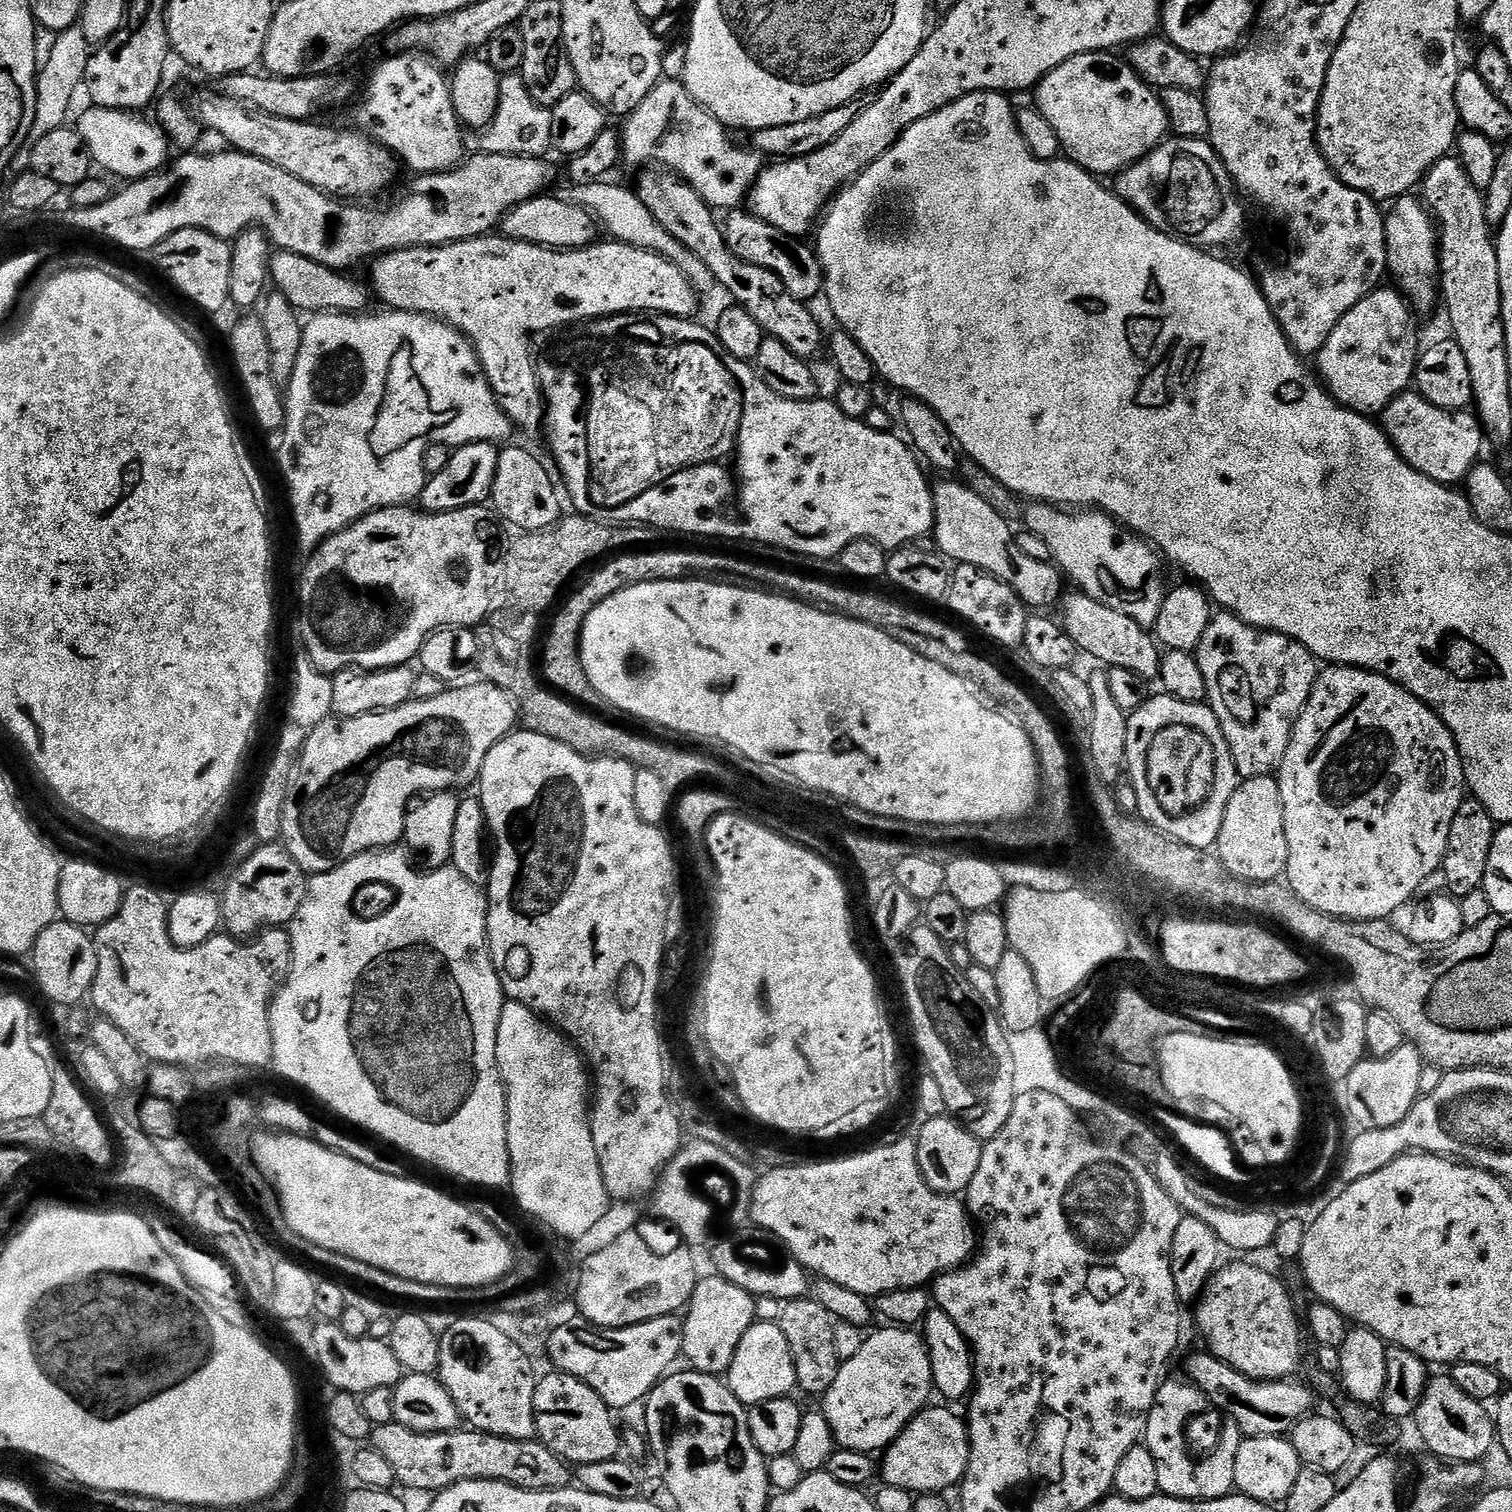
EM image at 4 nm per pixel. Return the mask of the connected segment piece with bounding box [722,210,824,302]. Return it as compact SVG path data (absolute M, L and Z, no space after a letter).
M732 210L727 213L728 221L723 221L724 237L730 246L730 250L738 258L758 266L762 270L770 270L782 278L786 290L794 294L794 298L805 302L812 302L824 291L824 267L820 264L820 258L811 247L804 245L803 239L786 234L770 222L762 222L762 218L753 216L748 210Z

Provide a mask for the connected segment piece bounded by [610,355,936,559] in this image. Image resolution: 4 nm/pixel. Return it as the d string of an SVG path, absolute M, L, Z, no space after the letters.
M725 355L724 365L730 370L730 374L740 386L741 394L744 395L740 437L736 439L736 452L738 457L740 456L740 516L727 516L724 513L724 507L732 500L732 476L729 469L722 466L719 472L693 472L691 468L673 471L669 475L672 476L669 480L668 477L661 479L660 483L655 484L650 490L638 494L638 498L626 502L626 506L611 509L610 516L615 523L621 526L643 524L653 530L665 528L668 532L681 532L684 536L721 536L724 540L753 540L756 544L773 544L776 548L797 552L800 558L815 557L816 559L839 557L840 551L846 546L850 546L850 542L855 540L873 540L885 550L899 550L911 545L917 537L933 531L936 522L934 498L932 497L933 485L930 480L928 484L927 478L924 477L925 469L922 467L917 453L903 439L900 441L892 432L870 430L870 426L866 426L863 420L846 418L846 414L842 414L842 410L838 410L838 406L831 399L791 400L790 398L782 398L782 394L774 394L774 390L770 390L770 386L766 386L766 382L762 382L755 367L747 360L739 360L733 356Z

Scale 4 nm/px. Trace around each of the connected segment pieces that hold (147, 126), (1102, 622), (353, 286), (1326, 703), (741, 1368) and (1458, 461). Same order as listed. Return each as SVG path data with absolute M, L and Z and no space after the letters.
M89 105L88 109L85 110L84 114L79 118L78 122L76 122L76 129L81 138L83 138L84 145L87 146L87 150L89 154L91 154L91 158L93 163L100 169L100 167L104 168L106 171L122 177L122 180L131 182L134 180L138 180L142 177L151 176L153 173L161 171L169 161L170 155L168 156L168 148L170 149L170 141L167 136L164 135L163 129L157 123L153 121L148 122L146 119L142 118L143 115L139 113L126 112L126 111L118 111L118 110L110 110L108 107L98 107L96 105Z
M1072 590L1068 598L1065 597L1065 602L1062 623L1081 653L1089 652L1108 668L1134 670L1134 674L1145 678L1160 676L1162 648L1151 631L1134 622L1134 618L1126 618L1126 614L1118 610L1110 610L1110 606L1090 598L1085 592Z
M283 250L271 257L270 280L275 291L280 292L301 314L319 314L322 312L351 312L360 314L365 311L370 300L370 288L367 283L359 284L351 280L351 275L343 271L327 268L302 254Z
M1328 666L1325 669L1325 672L1323 669L1317 675L1314 690L1294 726L1290 746L1278 769L1286 826L1286 846L1288 847L1286 883L1297 898L1314 906L1314 910L1322 910L1331 916L1341 916L1343 920L1392 918L1392 915L1412 895L1420 892L1422 882L1426 882L1430 874L1441 871L1450 838L1450 822L1454 822L1454 814L1458 814L1458 806L1466 799L1464 763L1460 760L1460 751L1456 745L1456 739L1452 736L1452 731L1444 725L1440 716L1427 704L1423 704L1419 698L1411 696L1400 685L1387 680L1385 676L1379 676L1376 672L1368 672L1364 668Z
M757 1322L746 1330L746 1334L742 1334L742 1342L738 1342L738 1350L734 1350L734 1360L726 1373L726 1383L734 1398L746 1406L783 1396L791 1397L792 1391L797 1391L796 1367L790 1342L786 1342L786 1334L782 1334L779 1323Z
M1415 390L1401 393L1385 406L1382 427L1388 435L1388 441L1410 467L1445 486L1463 485L1472 467L1481 459L1480 451L1486 445L1484 430L1471 411L1442 410L1426 402L1426 398Z

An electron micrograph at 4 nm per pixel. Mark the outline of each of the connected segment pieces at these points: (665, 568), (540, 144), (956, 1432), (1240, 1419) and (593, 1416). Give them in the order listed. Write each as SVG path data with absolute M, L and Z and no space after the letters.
M644 546L639 550L624 550L611 557L610 563L620 564L620 588L638 586L642 582L666 582L696 578L701 574L716 574L712 572L733 572L736 576L745 576L748 579L745 581L767 586L777 593L787 594L802 602L823 606L839 615L849 616L851 620L869 624L875 628L883 628L893 634L898 630L910 630L910 634L926 634L926 638L944 640L947 637L948 628L942 621L935 620L924 612L915 612L914 609L907 608L906 605L899 604L888 596L879 596L876 592L863 592L860 588L832 584L836 582L828 578L817 578L812 574L803 576L800 572L783 572L780 568L771 568L768 564L755 564L752 560L739 560L736 556L715 556L712 552L691 552L688 548L655 548Z
M504 74L500 78L498 90L498 110L488 127L469 133L465 137L465 147L472 152L506 154L507 156L543 157L551 149L551 111L530 94L526 82L519 74Z
M926 1406L910 1421L898 1434L898 1438L891 1446L885 1448L882 1453L884 1459L884 1468L882 1464L882 1478L884 1484L890 1486L899 1486L913 1494L923 1494L925 1492L934 1492L937 1494L947 1493L947 1488L955 1489L960 1481L964 1479L968 1469L968 1459L972 1451L968 1441L968 1426L963 1415L955 1416L948 1408L932 1408Z
M1208 1350L1196 1352L1188 1360L1187 1379L1201 1388L1213 1409L1223 1413L1227 1419L1238 1422L1241 1433L1249 1436L1284 1436L1299 1420L1313 1411L1314 1392L1307 1383L1299 1384L1296 1378L1284 1380L1252 1380L1234 1366L1219 1360Z
M552 1370L549 1373L549 1376L541 1375L537 1379L534 1390L536 1436L540 1443L572 1466L617 1459L622 1452L622 1432L612 1421L613 1409L602 1397L594 1394L586 1382L565 1372Z

